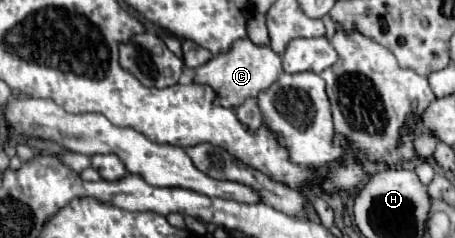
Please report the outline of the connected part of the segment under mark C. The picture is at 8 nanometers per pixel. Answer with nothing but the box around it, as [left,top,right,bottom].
[194,37,282,107]

